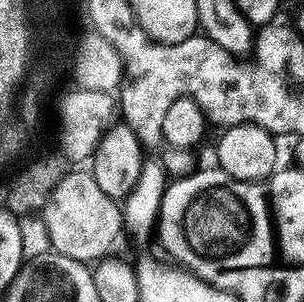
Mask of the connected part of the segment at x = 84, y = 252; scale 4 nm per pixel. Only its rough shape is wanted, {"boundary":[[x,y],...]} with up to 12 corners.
{"boundary":[[88,170],[43,208],[48,246],[83,264],[114,250],[118,200]]}

